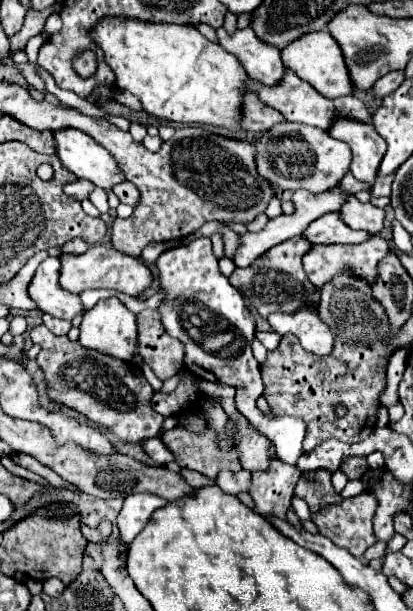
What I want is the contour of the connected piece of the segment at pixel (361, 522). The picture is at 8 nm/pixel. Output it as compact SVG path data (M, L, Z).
M364 492L354 498L344 498L340 504L326 506L324 510L312 514L312 522L318 526L320 534L330 538L334 544L350 550L350 554L354 554L356 558L362 558L364 550L376 542L376 536L372 532L372 518L374 518L376 506L378 506L376 498L368 492Z

